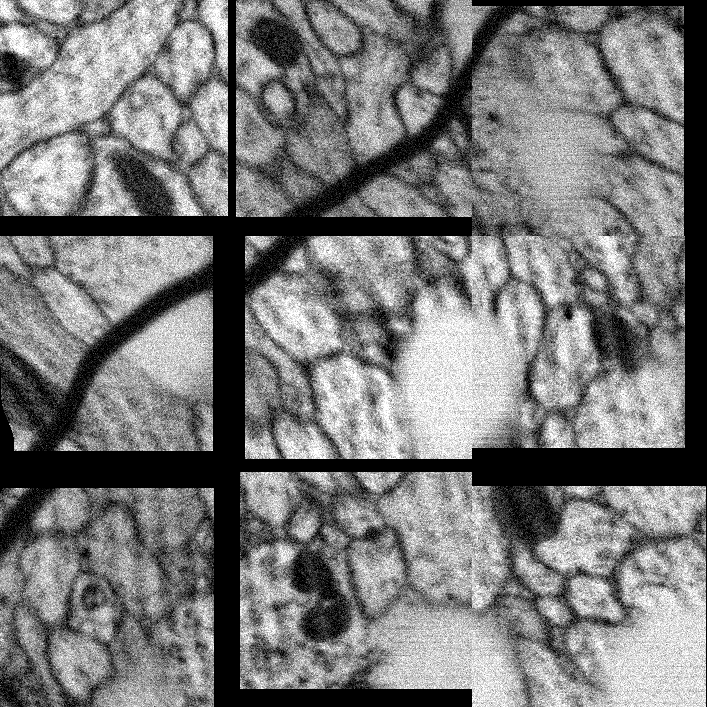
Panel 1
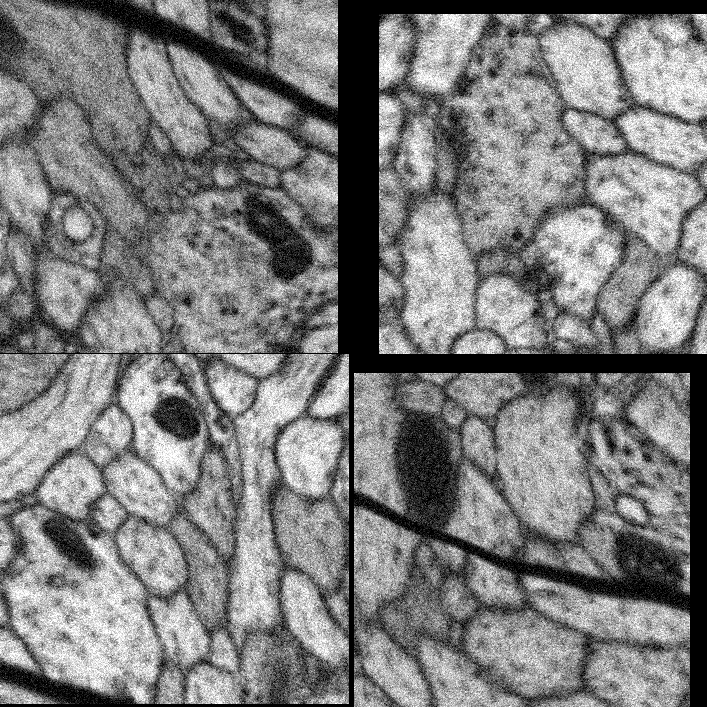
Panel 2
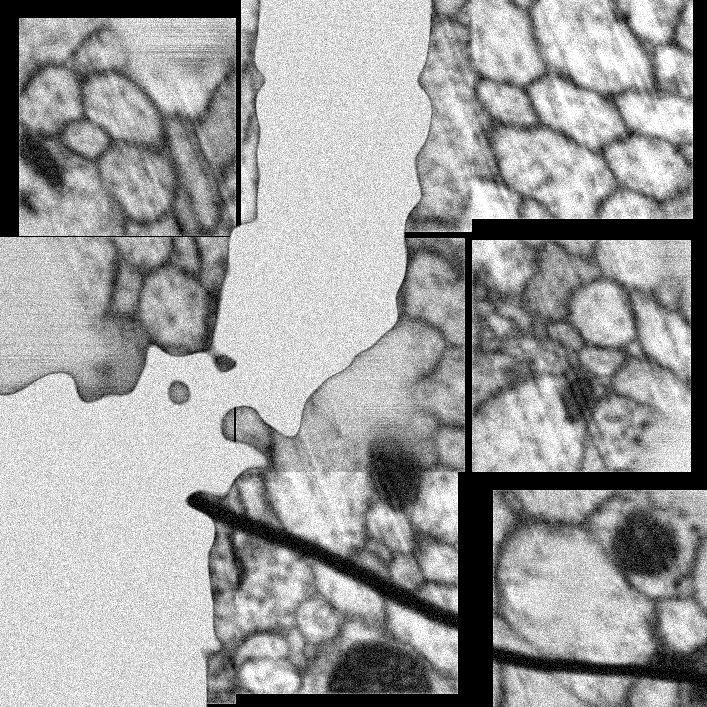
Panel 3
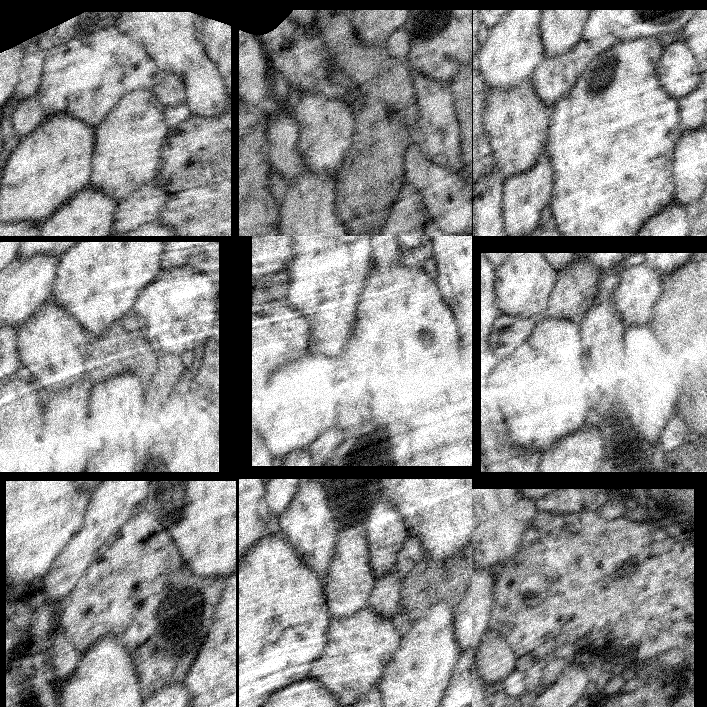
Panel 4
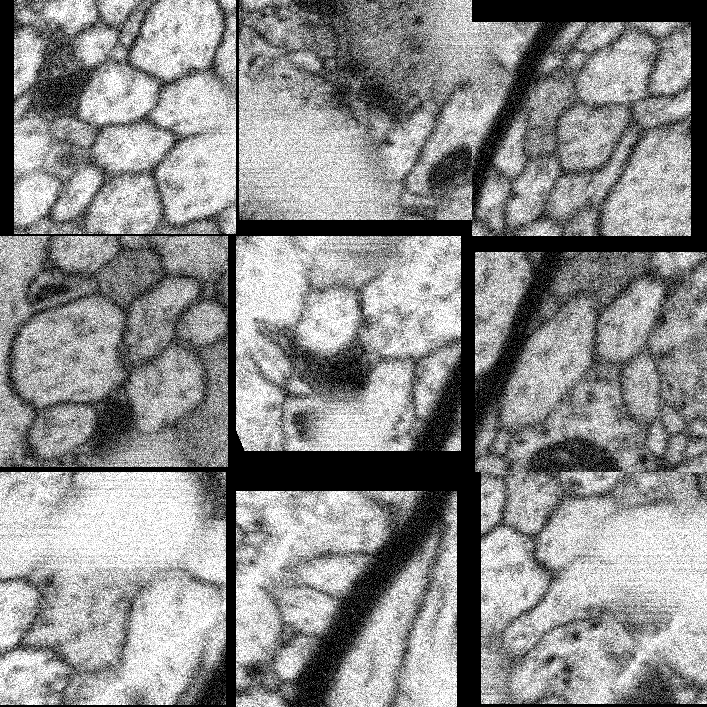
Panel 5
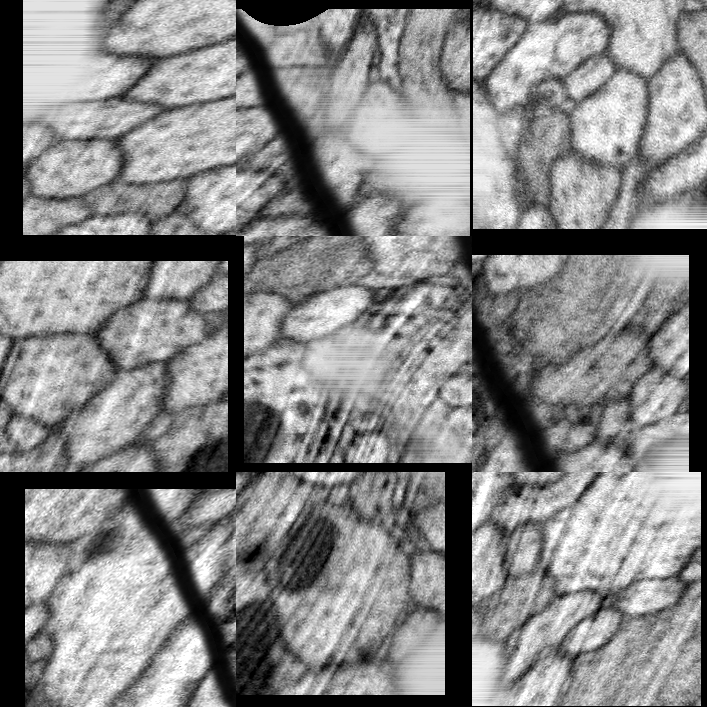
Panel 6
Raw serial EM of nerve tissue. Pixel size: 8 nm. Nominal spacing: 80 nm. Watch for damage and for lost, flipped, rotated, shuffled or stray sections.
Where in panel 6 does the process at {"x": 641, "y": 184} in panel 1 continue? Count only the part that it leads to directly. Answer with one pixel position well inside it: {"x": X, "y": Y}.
{"x": 194, "y": 138}

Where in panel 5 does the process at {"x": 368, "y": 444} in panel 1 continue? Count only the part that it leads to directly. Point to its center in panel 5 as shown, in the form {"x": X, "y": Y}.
{"x": 70, "y": 356}

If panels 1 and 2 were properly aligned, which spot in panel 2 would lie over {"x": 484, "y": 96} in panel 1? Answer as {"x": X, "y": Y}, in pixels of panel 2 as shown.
{"x": 512, "y": 100}

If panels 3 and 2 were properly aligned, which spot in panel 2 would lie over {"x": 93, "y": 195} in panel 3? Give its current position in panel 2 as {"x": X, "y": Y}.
{"x": 109, "y": 562}

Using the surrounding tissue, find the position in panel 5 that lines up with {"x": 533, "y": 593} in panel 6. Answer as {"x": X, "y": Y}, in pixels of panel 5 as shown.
{"x": 150, "y": 256}

